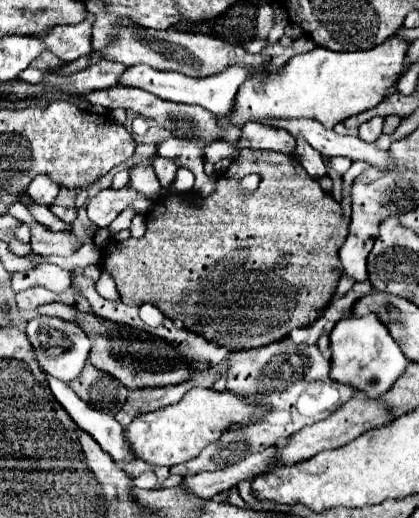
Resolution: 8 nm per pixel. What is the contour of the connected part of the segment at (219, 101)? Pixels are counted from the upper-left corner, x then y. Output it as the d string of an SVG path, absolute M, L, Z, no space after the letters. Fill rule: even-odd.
M134 65L128 67L128 71L120 77L118 85L124 87L138 87L138 89L146 89L162 99L174 101L174 103L188 103L188 105L200 105L208 111L212 111L214 115L228 115L228 111L234 107L236 101L236 91L240 89L242 81L248 79L248 71L244 67L228 67L226 71L212 75L212 77L204 77L204 79L194 79L194 77L186 77L182 73L174 73L174 71L160 71L154 67L146 67L146 65Z

